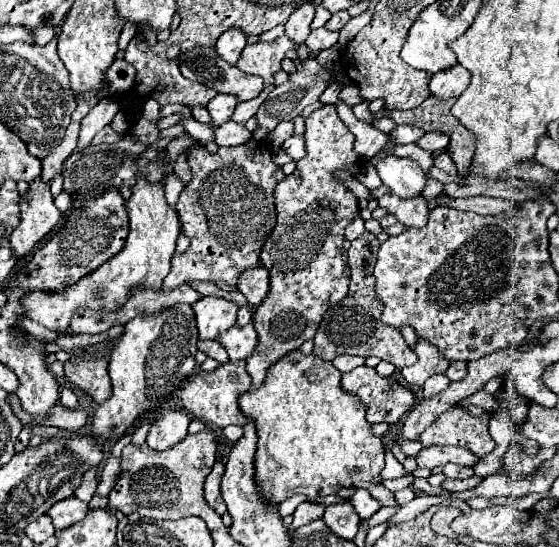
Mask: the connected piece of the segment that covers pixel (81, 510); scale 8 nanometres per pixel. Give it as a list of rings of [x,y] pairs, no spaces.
[[[71,496],[71,498],[65,498],[65,500],[57,502],[55,506],[51,506],[47,514],[51,514],[55,530],[63,530],[67,526],[73,526],[75,522],[81,522],[87,516],[87,510],[89,510],[89,506],[85,502]]]

